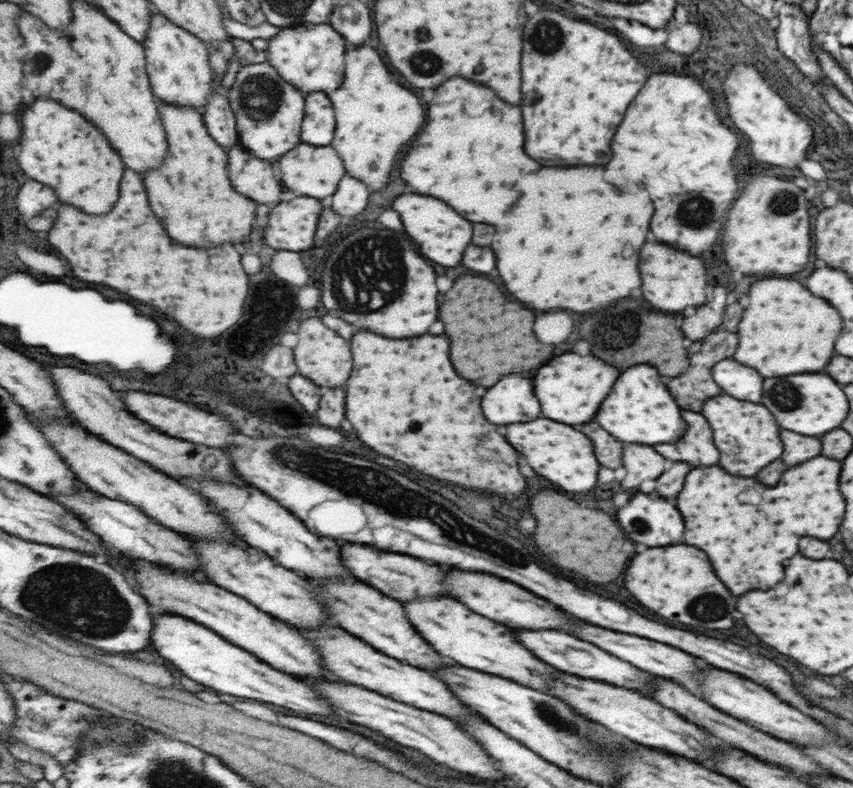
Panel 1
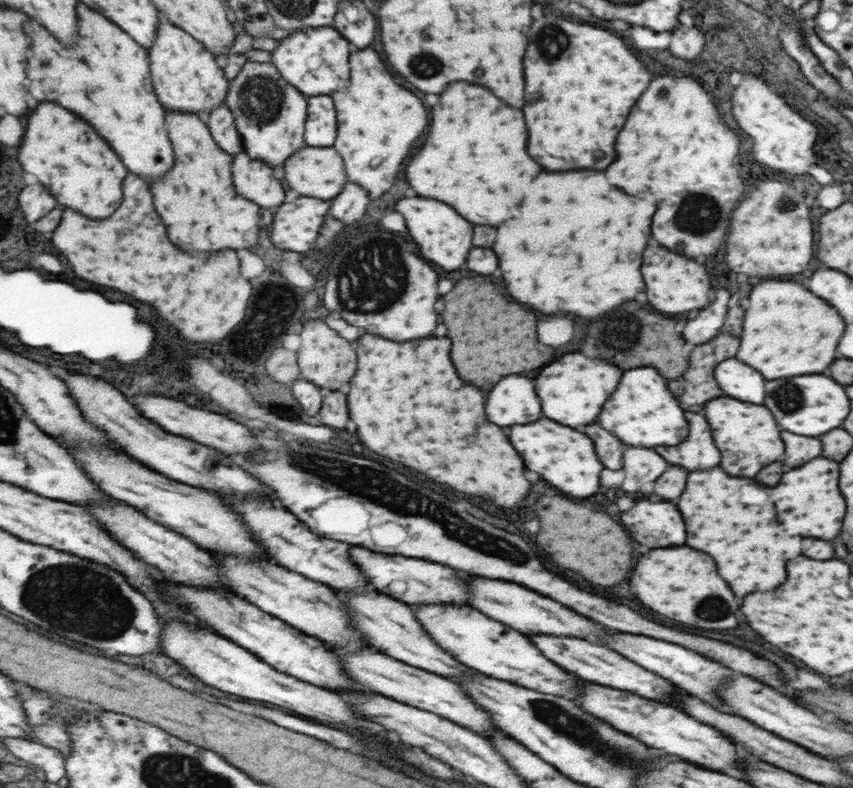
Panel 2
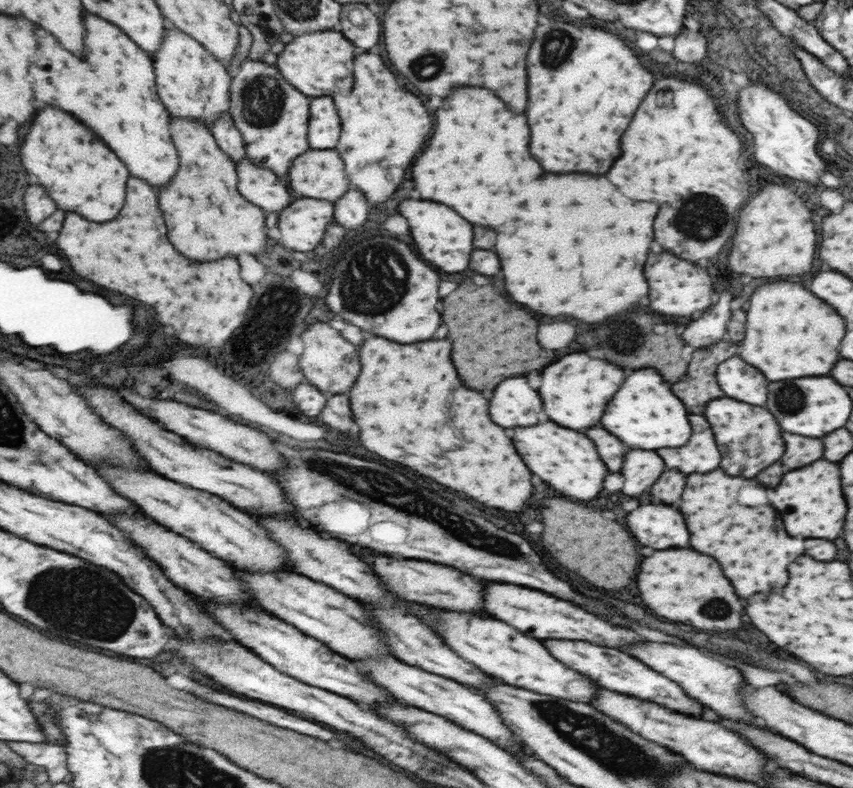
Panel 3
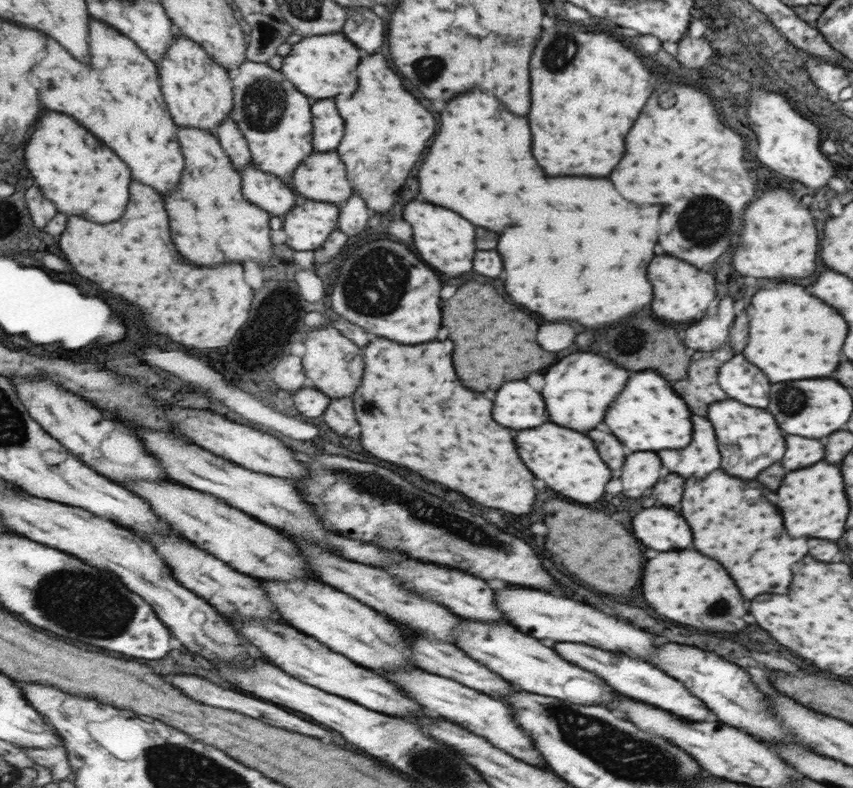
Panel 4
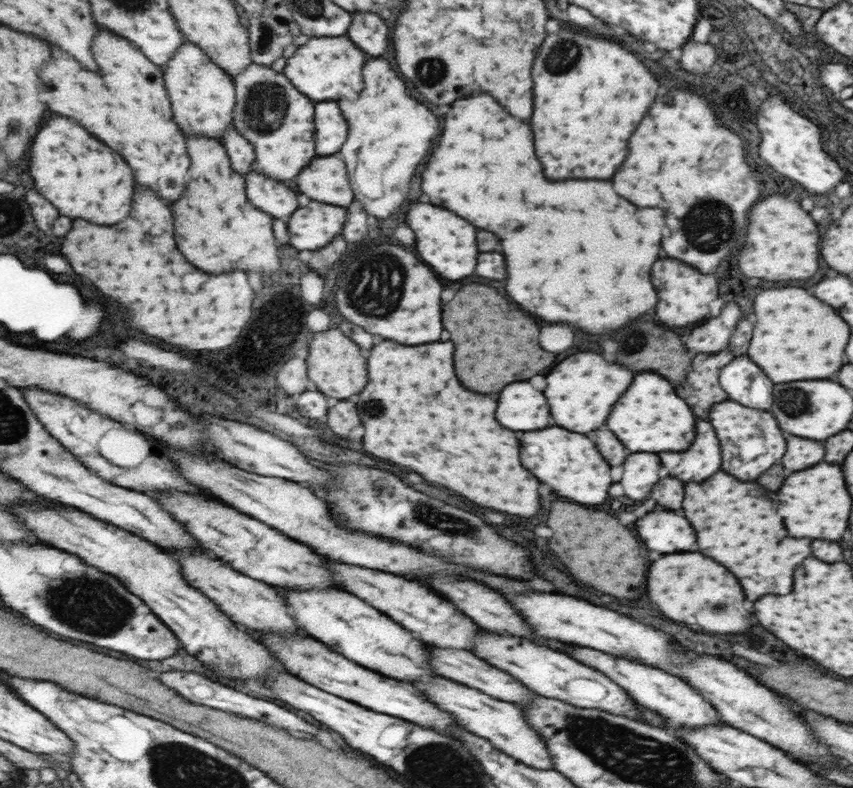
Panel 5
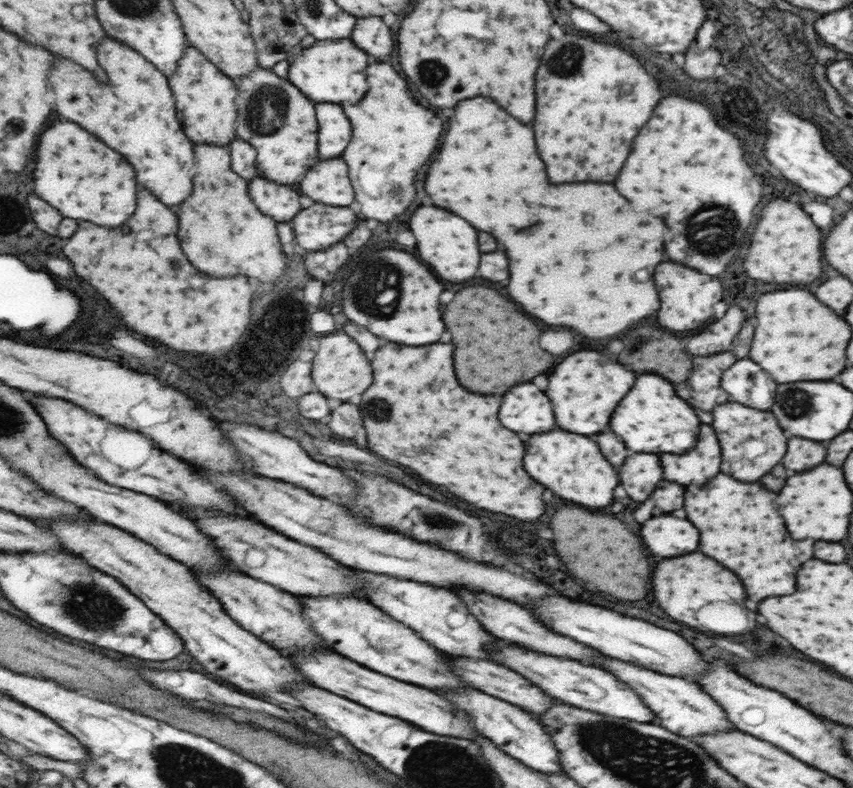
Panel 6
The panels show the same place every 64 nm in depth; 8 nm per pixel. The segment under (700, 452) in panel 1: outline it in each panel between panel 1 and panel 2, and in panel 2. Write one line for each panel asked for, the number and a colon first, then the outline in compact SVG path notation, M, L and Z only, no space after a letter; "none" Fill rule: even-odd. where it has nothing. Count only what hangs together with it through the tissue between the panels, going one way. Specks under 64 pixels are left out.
2: M687 412L687 420L691 420L691 436L687 436L683 444L657 450L657 454L669 464L673 466L679 464L685 470L689 470L685 490L677 500L679 512L683 512L683 518L687 520L687 532L691 532L691 540L687 542L687 546L695 550L703 550L715 556L715 560L719 560L719 572L725 570L723 580L727 580L727 584L735 588L735 596L743 598L745 594L755 590L761 590L761 592L773 590L785 580L785 562L789 558L795 558L801 552L799 550L801 536L787 532L785 524L777 520L777 512L773 520L771 514L767 514L757 506L739 504L737 490L743 484L749 484L751 480L733 478L733 476L727 476L721 468L713 468L713 464L717 466L719 462L719 450L713 446L711 430L705 418L699 414ZM707 468L711 468L711 472L691 472L691 470L707 470ZM755 520L757 522L761 520L759 534L757 534L757 536L763 536L761 542L753 538Z

